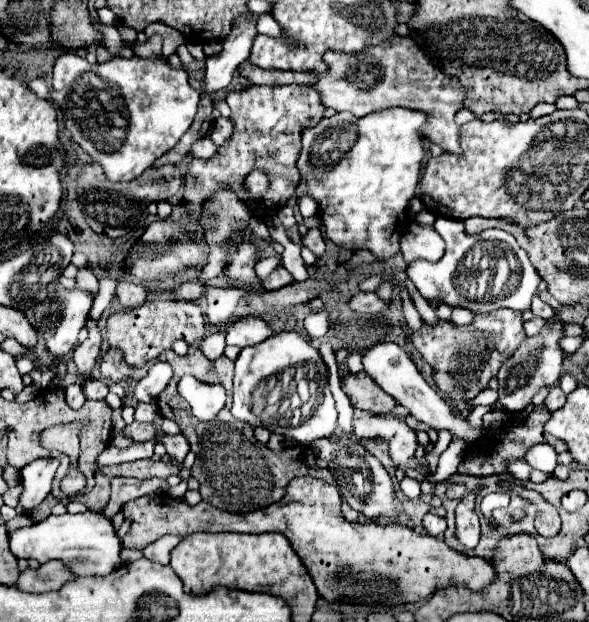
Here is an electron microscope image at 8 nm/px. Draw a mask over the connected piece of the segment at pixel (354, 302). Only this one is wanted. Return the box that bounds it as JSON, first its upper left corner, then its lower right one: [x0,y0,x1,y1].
[349,292,388,314]

